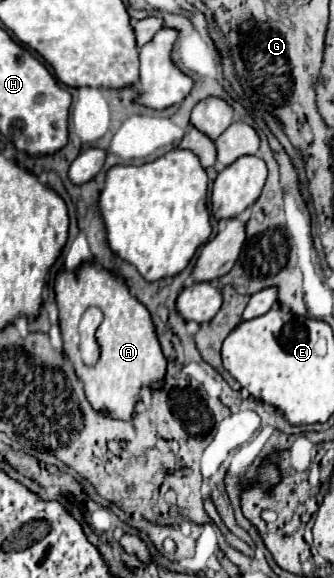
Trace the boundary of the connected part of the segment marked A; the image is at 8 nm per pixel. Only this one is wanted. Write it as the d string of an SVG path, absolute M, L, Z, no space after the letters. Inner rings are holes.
M94 264L82 266L78 272L60 272L56 276L56 304L58 304L58 312L60 312L60 330L62 330L62 340L64 340L64 354L66 358L72 362L76 376L82 380L84 384L84 392L88 402L92 404L92 408L104 416L116 418L116 420L128 420L132 418L132 414L136 412L136 404L140 402L140 388L146 386L150 390L158 390L164 386L164 378L166 378L166 358L160 350L156 332L154 332L154 324L152 318L148 314L148 310L144 308L144 304L140 304L126 288L126 284L118 282L108 270L98 270ZM98 306L104 312L104 322L98 328L98 336L102 342L102 356L100 362L94 368L86 368L80 362L80 354L78 354L78 322L82 318L82 314L92 308Z

